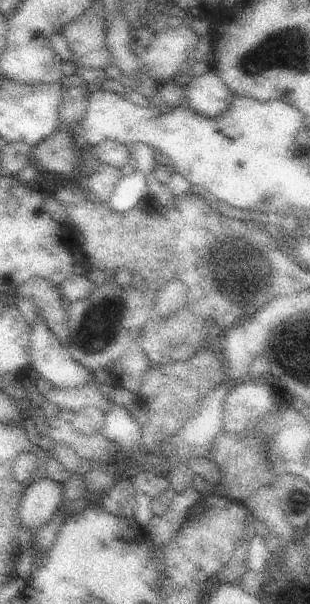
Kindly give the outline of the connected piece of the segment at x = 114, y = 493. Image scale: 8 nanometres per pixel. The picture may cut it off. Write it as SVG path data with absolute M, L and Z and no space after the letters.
M117 480L115 486L103 494L99 498L99 506L109 512L115 514L119 518L131 518L135 514L137 508L137 498L135 498L135 488L131 480Z

